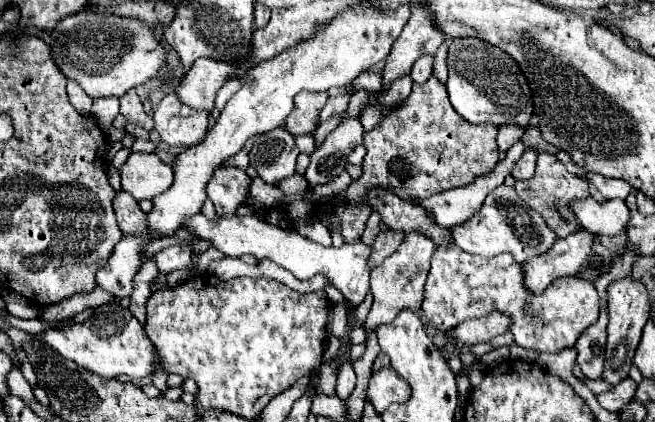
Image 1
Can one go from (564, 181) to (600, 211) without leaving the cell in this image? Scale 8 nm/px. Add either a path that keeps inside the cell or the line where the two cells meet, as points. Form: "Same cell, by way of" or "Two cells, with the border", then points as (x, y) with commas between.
Two cells, with the border (580, 228), (575, 216), (568, 210), (568, 206), (572, 200), (589, 195)

